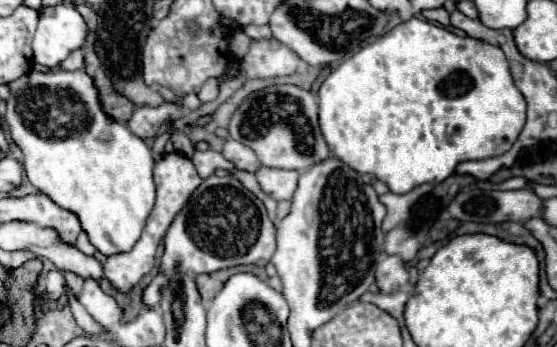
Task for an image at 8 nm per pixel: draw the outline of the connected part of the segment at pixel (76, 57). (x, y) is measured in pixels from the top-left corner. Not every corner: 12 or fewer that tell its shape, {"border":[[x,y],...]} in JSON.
{"border":[[82,50],[72,52],[60,66],[46,68],[34,64],[34,70],[82,70]]}

